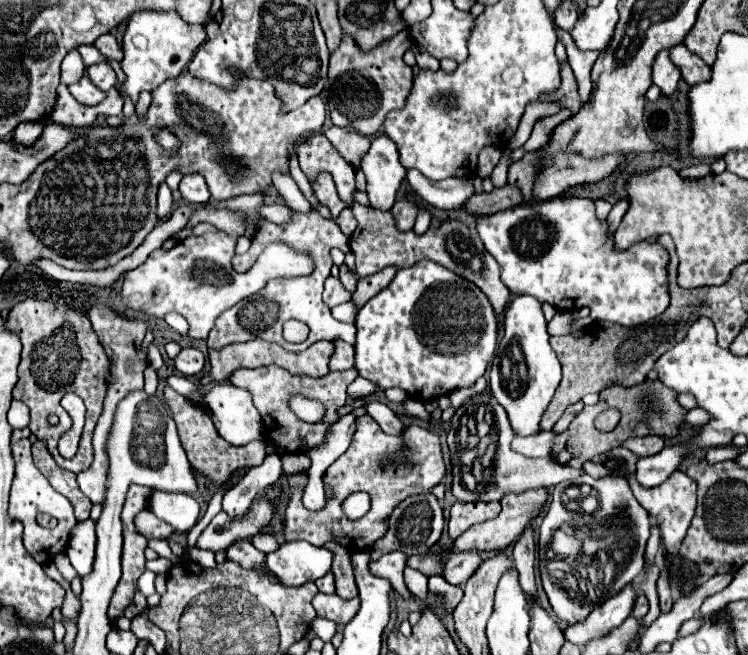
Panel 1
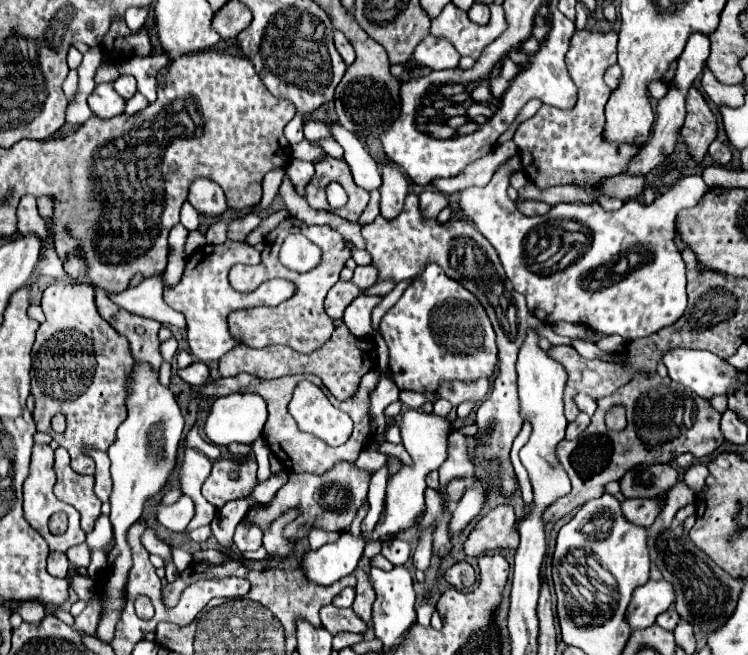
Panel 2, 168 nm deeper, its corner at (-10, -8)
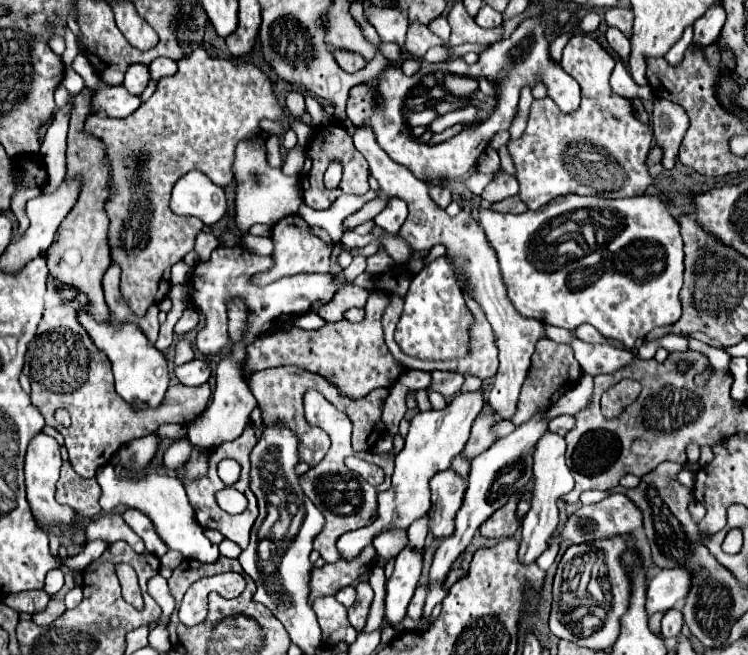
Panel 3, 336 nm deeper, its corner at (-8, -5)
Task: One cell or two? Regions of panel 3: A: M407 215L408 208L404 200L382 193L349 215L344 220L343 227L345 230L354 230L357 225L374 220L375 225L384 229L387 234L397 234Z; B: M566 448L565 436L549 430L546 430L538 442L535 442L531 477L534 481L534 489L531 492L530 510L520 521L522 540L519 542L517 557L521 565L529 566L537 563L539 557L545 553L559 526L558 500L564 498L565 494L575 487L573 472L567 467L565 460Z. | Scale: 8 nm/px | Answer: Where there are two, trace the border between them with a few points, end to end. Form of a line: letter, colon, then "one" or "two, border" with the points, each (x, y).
A: two, border (387, 196), (386, 204), (372, 219)
B: one

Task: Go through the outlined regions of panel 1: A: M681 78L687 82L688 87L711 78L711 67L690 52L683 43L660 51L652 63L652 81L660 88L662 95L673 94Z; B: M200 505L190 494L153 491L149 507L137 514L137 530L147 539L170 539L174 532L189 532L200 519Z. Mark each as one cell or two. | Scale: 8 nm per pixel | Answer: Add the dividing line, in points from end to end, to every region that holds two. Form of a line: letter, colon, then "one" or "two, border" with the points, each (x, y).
A: two, border (669, 49), (669, 59), (678, 69), (681, 77)
B: two, border (147, 508), (161, 519), (175, 531)

